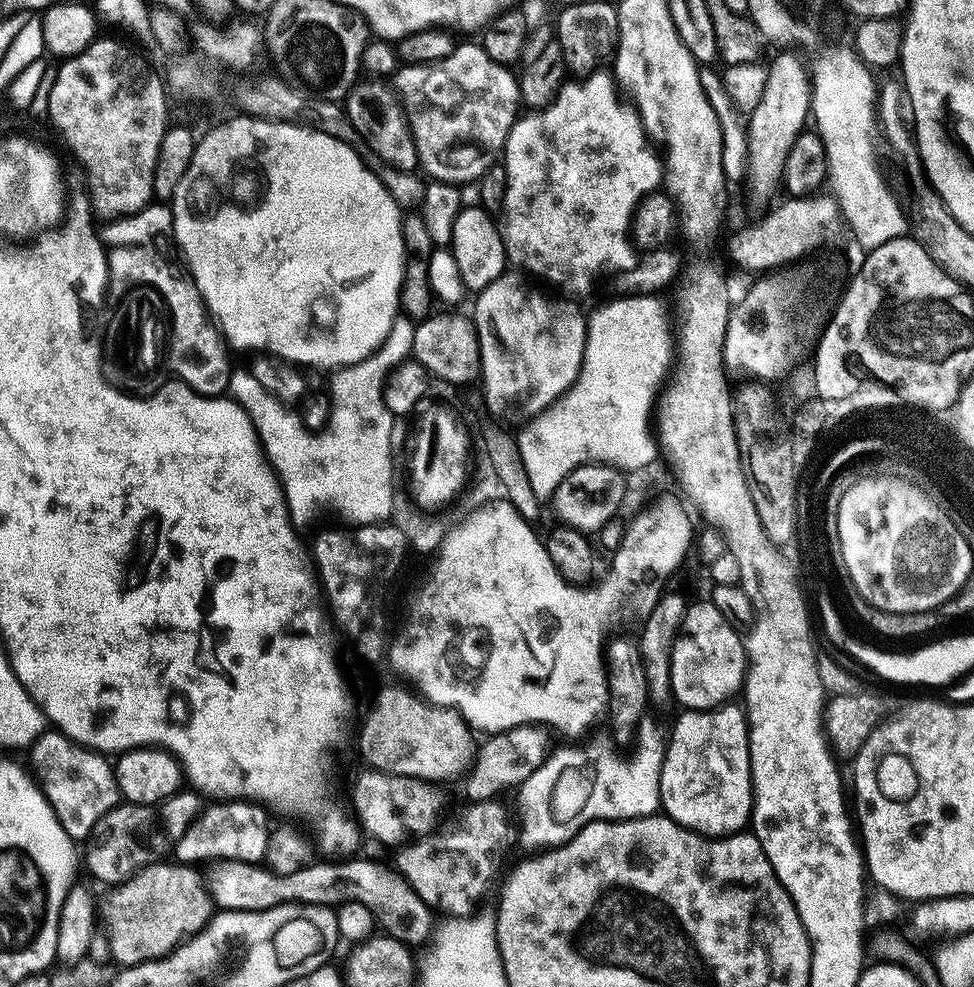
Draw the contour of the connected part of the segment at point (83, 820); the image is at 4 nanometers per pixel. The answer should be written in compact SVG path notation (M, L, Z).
M51 730L44 732L32 744L28 752L28 760L32 763L31 775L40 788L48 804L54 810L62 830L74 842L87 841L94 830L98 818L106 814L122 797L118 790L116 774L111 763L108 764L103 755L93 752L74 740L69 740L63 732Z

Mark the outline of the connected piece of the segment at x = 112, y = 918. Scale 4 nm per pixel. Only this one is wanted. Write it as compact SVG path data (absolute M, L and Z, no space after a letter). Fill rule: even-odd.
M183 862L151 864L135 872L130 879L109 887L100 900L98 920L110 942L112 960L120 966L160 960L183 944L189 936L201 932L214 915L212 899L195 867Z

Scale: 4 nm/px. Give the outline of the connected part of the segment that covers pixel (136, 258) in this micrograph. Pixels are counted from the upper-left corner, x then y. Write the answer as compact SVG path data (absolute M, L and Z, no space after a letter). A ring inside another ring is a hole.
M153 202L132 216L121 216L119 220L105 223L103 227L99 229L98 240L111 249L106 260L111 275L113 272L120 280L148 284L144 286L151 286L166 298L170 324L172 320L172 336L170 332L166 351L172 357L175 375L203 396L224 396L234 371L233 365L228 365L229 349L200 296L198 286L178 259L171 207L164 202Z

